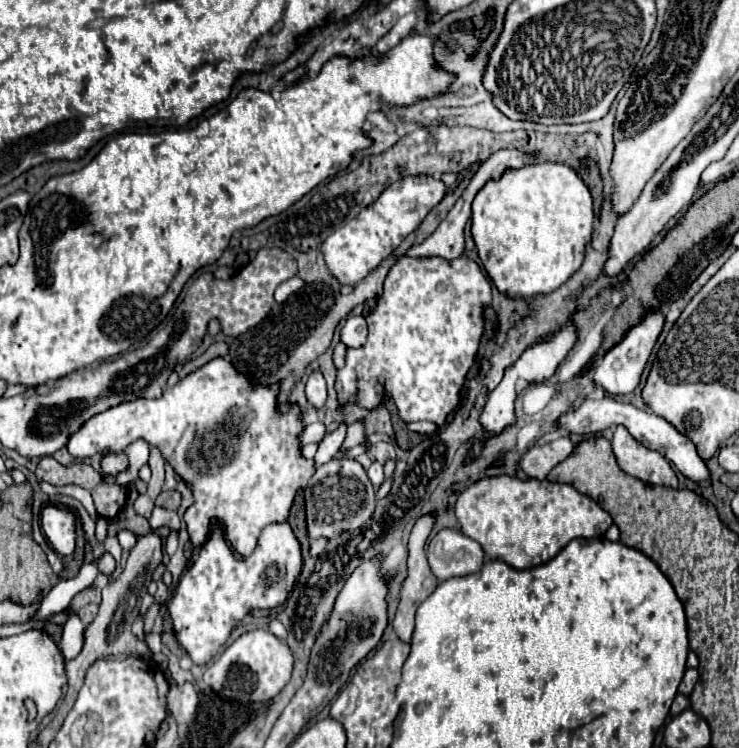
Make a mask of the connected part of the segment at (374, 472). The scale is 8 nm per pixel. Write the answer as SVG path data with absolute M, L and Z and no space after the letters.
M377 461L369 467L367 475L369 475L369 479L371 479L371 483L373 483L375 487L379 487L379 485L385 481L385 475L383 475L383 465L381 465L381 463L377 463Z

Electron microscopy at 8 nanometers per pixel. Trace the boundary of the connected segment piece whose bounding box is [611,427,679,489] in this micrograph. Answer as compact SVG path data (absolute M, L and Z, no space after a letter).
M625 427L615 429L611 445L613 445L613 453L617 457L619 467L627 475L637 477L649 485L665 485L665 487L677 489L679 481L677 481L675 471L669 465L669 461L661 453L637 443L625 431Z

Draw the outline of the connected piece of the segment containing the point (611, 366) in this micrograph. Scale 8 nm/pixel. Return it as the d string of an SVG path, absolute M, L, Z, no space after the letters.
M649 311L645 315L645 319L627 331L627 335L623 337L621 343L617 343L613 349L607 351L607 355L597 361L597 365L593 367L593 381L597 387L601 387L603 391L607 391L609 395L623 395L623 393L631 393L637 385L639 385L639 379L641 379L641 373L643 373L643 367L651 355L651 349L659 337L663 329L663 313L655 313L655 311Z

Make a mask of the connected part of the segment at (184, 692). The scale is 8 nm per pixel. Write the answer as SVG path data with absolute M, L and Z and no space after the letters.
M185 683L185 685L173 685L171 687L169 709L171 709L171 715L173 715L177 725L193 721L193 717L197 713L197 705L199 705L199 697L197 697L193 685Z

